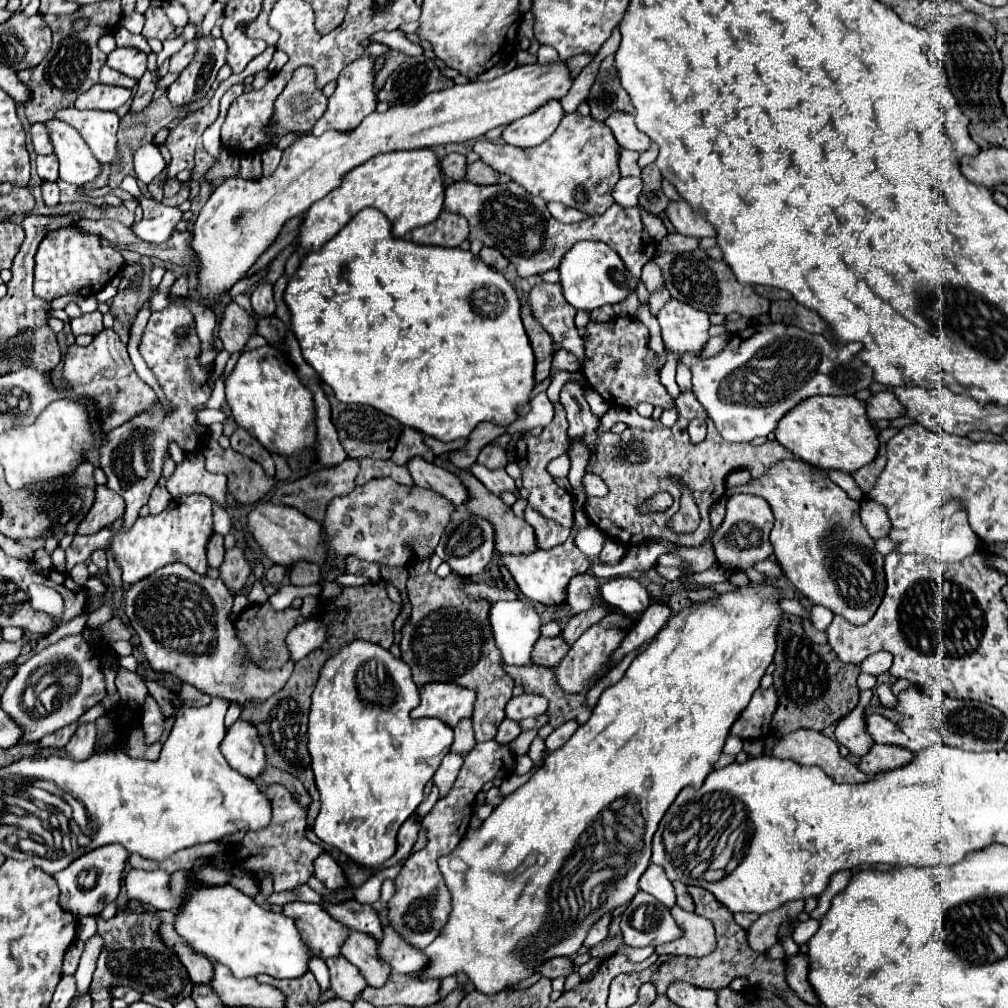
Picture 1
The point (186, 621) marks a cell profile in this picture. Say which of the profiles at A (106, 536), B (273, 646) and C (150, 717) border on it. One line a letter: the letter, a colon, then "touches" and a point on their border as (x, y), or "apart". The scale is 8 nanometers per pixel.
A: touches (167, 565)
B: touches (249, 655)
C: apart

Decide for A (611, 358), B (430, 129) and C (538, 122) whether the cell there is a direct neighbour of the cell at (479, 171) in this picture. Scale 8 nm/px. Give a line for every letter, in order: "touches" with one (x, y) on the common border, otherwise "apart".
A: apart
B: apart
C: apart

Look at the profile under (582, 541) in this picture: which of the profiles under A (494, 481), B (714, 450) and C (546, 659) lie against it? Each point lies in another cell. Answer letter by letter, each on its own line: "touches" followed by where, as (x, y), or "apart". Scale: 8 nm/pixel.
A: apart
B: touches (598, 529)
C: apart

